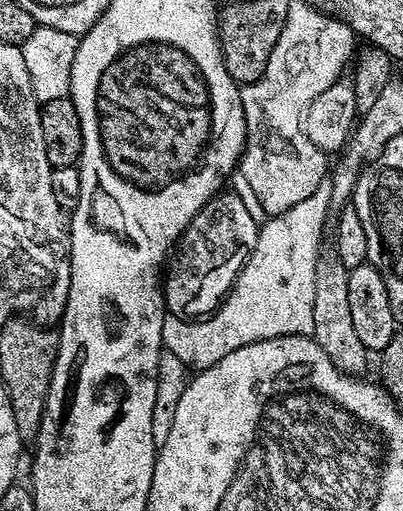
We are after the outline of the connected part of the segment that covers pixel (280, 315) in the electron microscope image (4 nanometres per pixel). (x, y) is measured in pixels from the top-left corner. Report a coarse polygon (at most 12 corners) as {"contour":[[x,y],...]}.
{"contour":[[331,176],[259,226],[207,319],[165,316],[189,370],[312,332]]}

